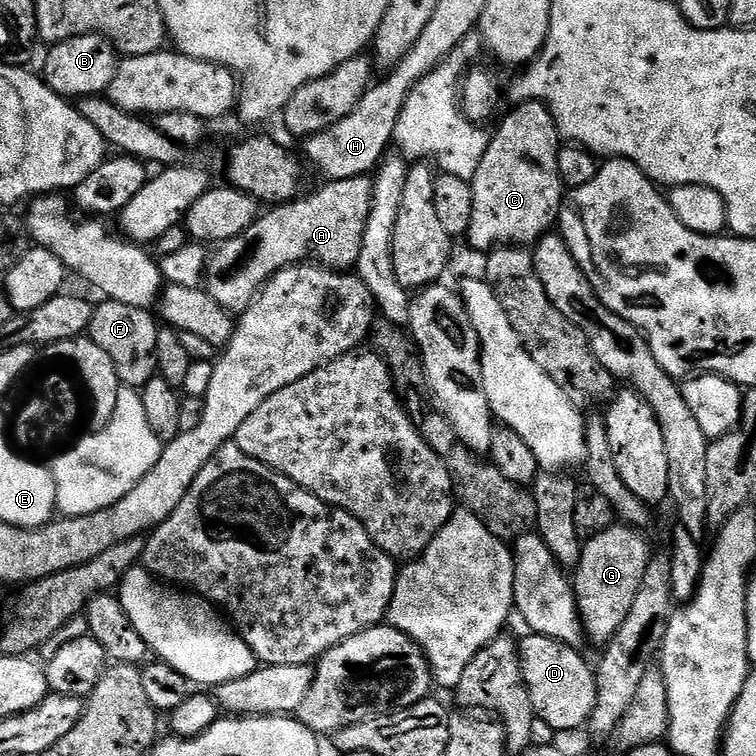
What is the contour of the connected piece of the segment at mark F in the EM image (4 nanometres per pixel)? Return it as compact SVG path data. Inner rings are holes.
M101 299L99 303L93 307L87 335L94 342L98 342L98 346L102 346L106 354L110 354L114 361L114 370L118 370L118 378L123 387L137 390L144 388L158 376L156 351L160 328L156 324L157 317L152 317L153 313L147 308L126 306L126 302Z

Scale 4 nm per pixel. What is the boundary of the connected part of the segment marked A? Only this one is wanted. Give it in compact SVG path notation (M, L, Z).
M372 176L330 180L321 185L317 192L312 192L309 196L301 195L295 200L269 207L268 213L265 216L264 213L257 215L256 221L245 232L238 234L238 238L230 238L215 245L214 251L209 255L202 284L208 296L218 302L218 306L233 314L245 312L270 277L277 276L283 268L297 264L311 262L333 270L355 269L358 250L362 248L362 230L366 230L366 218L370 218Z

